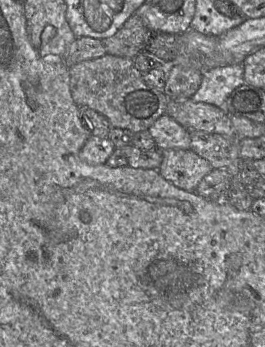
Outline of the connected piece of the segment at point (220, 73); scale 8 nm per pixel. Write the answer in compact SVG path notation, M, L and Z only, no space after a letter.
M242 64L212 68L203 72L200 87L191 100L222 108L230 94L244 83Z

